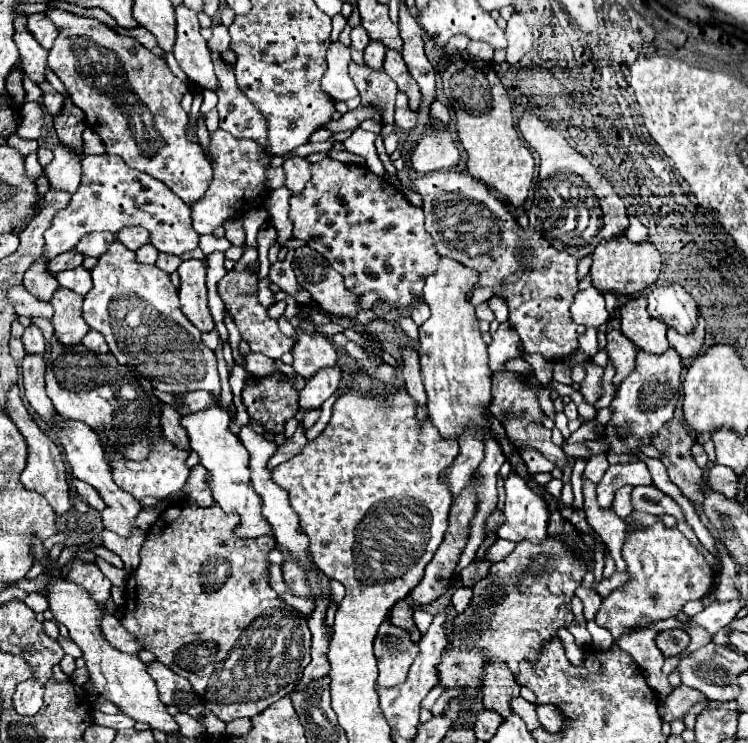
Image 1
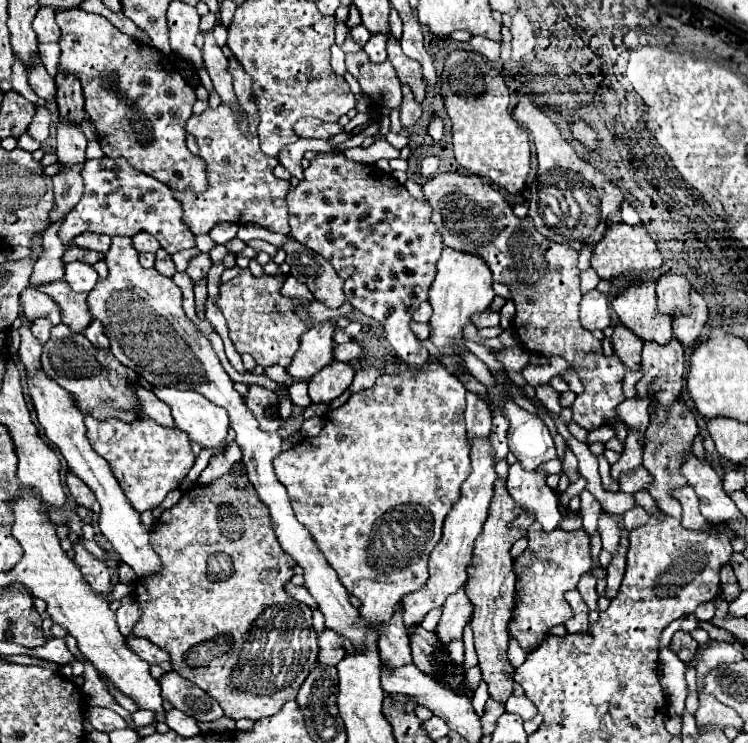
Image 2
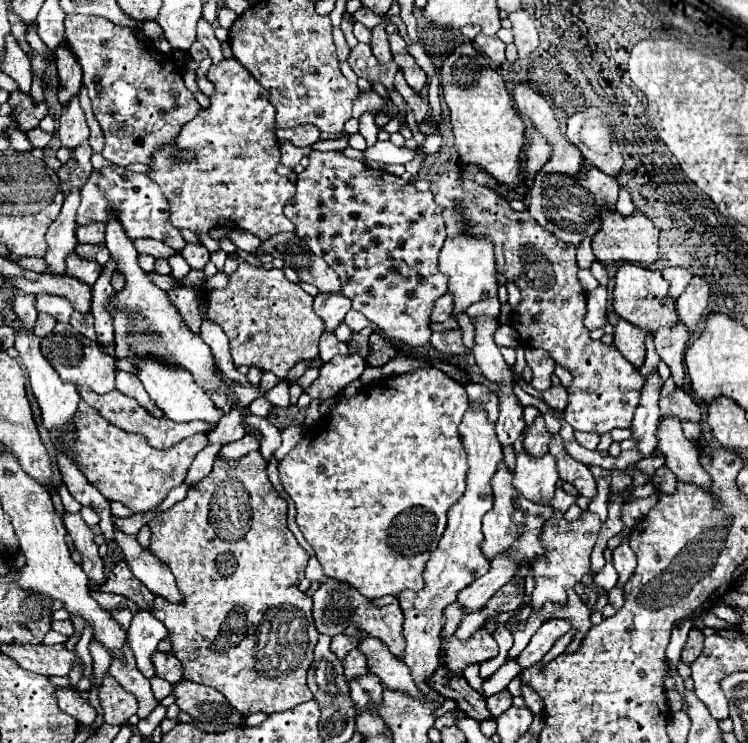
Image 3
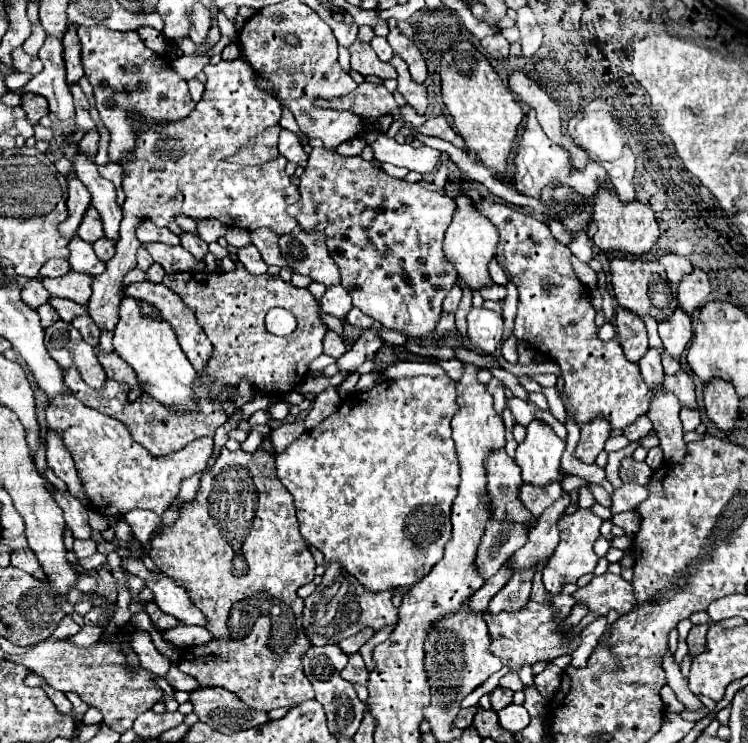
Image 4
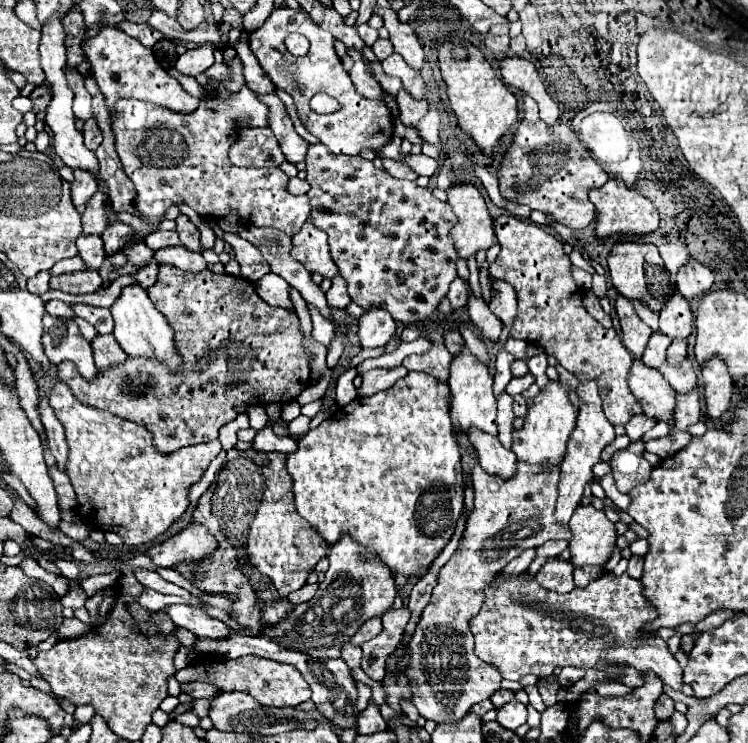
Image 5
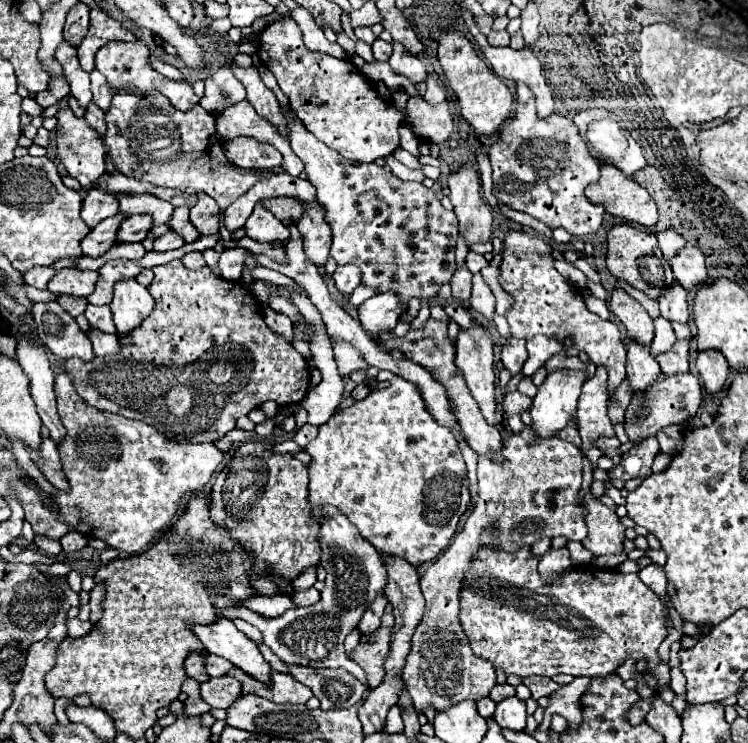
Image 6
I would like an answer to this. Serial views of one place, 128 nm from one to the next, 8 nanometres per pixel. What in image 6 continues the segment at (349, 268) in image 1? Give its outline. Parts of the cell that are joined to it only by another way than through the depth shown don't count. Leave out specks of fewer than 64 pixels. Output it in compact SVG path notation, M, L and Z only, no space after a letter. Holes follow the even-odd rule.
M282 108L282 114L288 124L288 140L294 154L304 162L304 172L308 174L310 184L318 190L316 200L328 208L328 224L332 228L332 248L330 256L338 264L354 264L362 270L362 284L376 288L376 292L394 290L404 304L412 296L420 300L432 300L438 294L438 288L444 282L450 282L456 262L454 248L458 238L458 220L456 214L446 210L436 194L418 182L402 182L390 170L384 170L378 164L350 162L342 158L336 150L330 150L316 136L312 136L304 124L294 116L290 108Z

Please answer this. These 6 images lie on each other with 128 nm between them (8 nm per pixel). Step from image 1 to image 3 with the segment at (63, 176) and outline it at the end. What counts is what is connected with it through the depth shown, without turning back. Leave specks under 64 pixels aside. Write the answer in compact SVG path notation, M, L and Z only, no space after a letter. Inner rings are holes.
M74 96L62 110L60 116L60 128L58 128L58 138L62 146L68 146L70 150L76 148L80 142L84 142L90 136L90 128L86 124L84 112L80 108L80 98Z

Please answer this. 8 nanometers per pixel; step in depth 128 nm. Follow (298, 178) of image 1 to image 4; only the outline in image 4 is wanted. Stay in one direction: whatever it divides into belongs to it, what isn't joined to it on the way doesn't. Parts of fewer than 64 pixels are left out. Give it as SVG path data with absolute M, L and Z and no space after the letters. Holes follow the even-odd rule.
M280 130L280 140L278 140L278 150L280 154L294 164L304 164L308 160L308 154L304 146L300 144L300 138L288 130Z

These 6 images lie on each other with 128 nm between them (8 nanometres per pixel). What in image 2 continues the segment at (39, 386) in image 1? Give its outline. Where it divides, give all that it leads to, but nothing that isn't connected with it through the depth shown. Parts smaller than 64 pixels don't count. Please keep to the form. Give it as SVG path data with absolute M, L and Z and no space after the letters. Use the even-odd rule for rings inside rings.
M20 312L20 320L22 326L18 328L20 336L22 336L22 344L20 344L20 360L26 366L28 374L36 372L36 368L40 368L40 352L42 352L42 344L36 340L36 336L30 332L32 320L28 320L22 312Z

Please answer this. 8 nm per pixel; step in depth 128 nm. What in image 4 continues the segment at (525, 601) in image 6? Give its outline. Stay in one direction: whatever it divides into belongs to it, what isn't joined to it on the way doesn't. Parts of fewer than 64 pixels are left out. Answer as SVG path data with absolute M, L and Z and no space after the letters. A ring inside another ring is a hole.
M610 572L596 576L588 586L578 588L574 592L574 600L598 616L608 616L610 610L616 610L620 616L624 616L636 608L632 584ZM528 602L524 608L518 612L500 612L496 616L490 616L488 610L484 612L484 622L488 626L488 636L490 636L490 652L502 660L504 666L510 668L510 672L518 672L522 666L546 662L550 664L554 658L572 654L578 646L580 640L570 640L564 644L564 636L568 630L562 628L564 618L558 618L558 608L552 602ZM668 650L662 658L662 670L666 674L666 684L674 690L674 694L678 696L678 700L686 706L686 710L696 710L696 708L702 708L702 702L690 692L688 684L686 684L686 678L682 676L680 672L680 666L676 664L672 652Z

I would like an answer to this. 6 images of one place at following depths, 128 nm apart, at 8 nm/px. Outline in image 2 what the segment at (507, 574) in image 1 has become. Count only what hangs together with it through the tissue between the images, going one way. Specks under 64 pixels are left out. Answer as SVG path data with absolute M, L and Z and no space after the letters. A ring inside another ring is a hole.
M534 522L528 530L528 540L530 544L526 552L518 560L514 560L514 572L518 576L516 582L520 586L520 602L512 610L514 618L510 620L508 630L520 642L520 646L530 652L540 636L546 636L548 628L570 620L572 610L564 600L564 592L576 588L580 576L592 568L592 558L590 536L584 528L572 532L554 528L552 532L544 532L540 524Z

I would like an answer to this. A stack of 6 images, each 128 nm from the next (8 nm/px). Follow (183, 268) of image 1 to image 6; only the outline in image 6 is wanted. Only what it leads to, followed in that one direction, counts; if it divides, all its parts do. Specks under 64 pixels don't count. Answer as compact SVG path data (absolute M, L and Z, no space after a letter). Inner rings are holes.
M176 208L176 210L172 212L172 216L170 216L168 226L170 226L170 230L174 230L176 234L180 234L180 236L184 238L184 242L194 242L194 240L200 238L200 232L198 232L198 230L194 228L194 224L190 222L188 212L190 212L190 208Z

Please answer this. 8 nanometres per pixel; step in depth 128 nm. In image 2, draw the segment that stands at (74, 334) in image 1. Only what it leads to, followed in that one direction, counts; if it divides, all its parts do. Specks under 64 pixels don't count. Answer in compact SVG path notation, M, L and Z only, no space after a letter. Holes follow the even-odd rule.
M56 280L50 284L44 284L38 288L40 292L52 296L56 300L56 304L60 304L62 316L64 316L64 324L68 324L74 332L82 332L90 322L90 310L88 310L88 302L86 302L86 292L74 292L66 280Z

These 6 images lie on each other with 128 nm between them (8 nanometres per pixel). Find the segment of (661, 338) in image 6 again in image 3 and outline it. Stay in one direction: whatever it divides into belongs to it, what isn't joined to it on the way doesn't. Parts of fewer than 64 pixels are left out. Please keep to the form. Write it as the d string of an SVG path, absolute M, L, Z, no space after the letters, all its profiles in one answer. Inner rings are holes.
M656 370L648 376L648 380L642 388L642 400L636 408L634 422L632 422L634 438L640 440L636 448L644 456L650 456L656 450L656 424L660 420L660 408L658 408L660 388L662 388L662 380L660 380L658 370Z

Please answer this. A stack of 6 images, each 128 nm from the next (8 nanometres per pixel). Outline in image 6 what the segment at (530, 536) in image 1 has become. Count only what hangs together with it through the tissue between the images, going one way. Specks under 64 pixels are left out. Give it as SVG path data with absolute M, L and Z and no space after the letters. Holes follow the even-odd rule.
M556 370L550 372L544 384L538 388L538 394L534 396L534 406L530 410L530 416L534 420L534 430L540 436L554 436L558 430L566 428L570 422L570 416L576 414L576 402L582 392L582 384L588 380L588 374L584 370Z

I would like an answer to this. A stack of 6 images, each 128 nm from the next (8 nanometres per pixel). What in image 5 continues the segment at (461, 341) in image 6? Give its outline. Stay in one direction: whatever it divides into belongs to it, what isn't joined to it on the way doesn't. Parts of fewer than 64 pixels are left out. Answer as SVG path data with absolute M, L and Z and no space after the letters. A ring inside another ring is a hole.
M464 346L450 364L450 378L448 378L448 386L452 392L452 422L462 426L462 432L468 430L470 426L476 426L488 434L498 434L496 428L496 398L492 392L492 376L488 372L488 368Z

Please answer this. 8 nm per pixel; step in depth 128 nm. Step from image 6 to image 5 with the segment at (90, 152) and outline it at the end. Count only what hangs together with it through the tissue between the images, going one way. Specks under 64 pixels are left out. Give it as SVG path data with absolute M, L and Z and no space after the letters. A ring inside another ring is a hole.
M80 168L74 170L74 176L76 180L72 182L72 200L76 204L76 210L84 212L86 200L92 198L92 194L98 190L98 180L96 176L92 176L92 172L86 172Z

